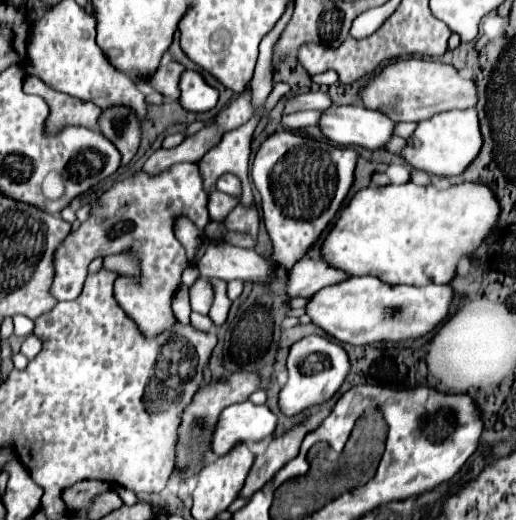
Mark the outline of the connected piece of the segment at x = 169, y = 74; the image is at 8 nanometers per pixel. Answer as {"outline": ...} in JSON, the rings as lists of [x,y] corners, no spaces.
{"outline":[[[171,61],[169,65],[161,65],[151,81],[151,85],[165,97],[173,97],[175,101],[179,99],[181,95],[181,89],[179,89],[179,81],[181,81],[181,75],[183,75],[185,67],[177,61]]]}

